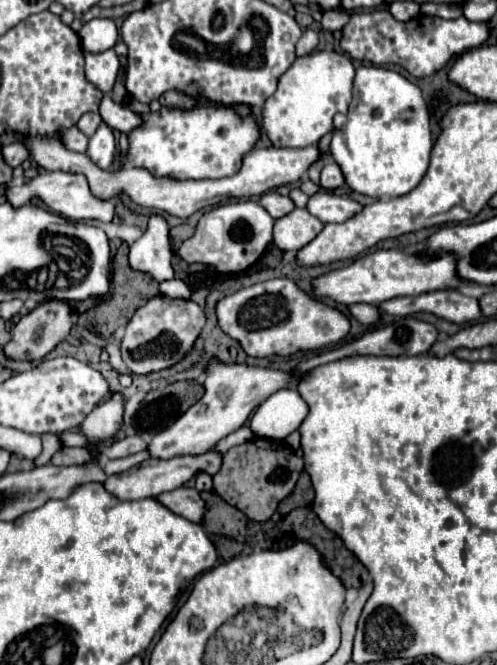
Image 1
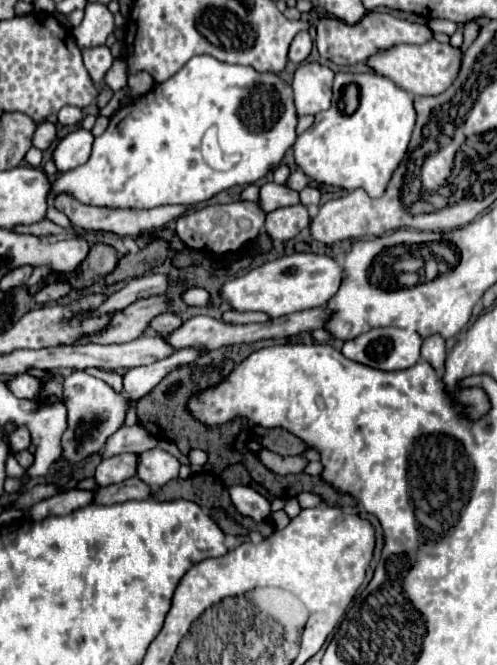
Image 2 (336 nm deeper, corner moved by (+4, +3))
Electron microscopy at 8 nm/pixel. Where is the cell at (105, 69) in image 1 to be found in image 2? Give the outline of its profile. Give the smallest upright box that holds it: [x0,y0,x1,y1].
[72,3,114,49]

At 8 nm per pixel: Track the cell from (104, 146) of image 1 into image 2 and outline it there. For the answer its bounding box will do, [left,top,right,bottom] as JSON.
[52,127,94,173]

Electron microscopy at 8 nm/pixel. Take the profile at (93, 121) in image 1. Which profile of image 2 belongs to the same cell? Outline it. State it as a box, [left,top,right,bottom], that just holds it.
[58,107,82,127]

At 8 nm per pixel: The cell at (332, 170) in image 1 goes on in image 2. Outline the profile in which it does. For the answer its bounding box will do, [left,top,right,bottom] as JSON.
[288,169,310,191]

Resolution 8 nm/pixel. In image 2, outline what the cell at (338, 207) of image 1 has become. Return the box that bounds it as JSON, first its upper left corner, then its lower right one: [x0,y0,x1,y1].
[260,183,300,213]

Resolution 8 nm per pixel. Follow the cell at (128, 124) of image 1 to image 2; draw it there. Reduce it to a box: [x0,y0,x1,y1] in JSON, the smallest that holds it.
[82,45,114,89]

